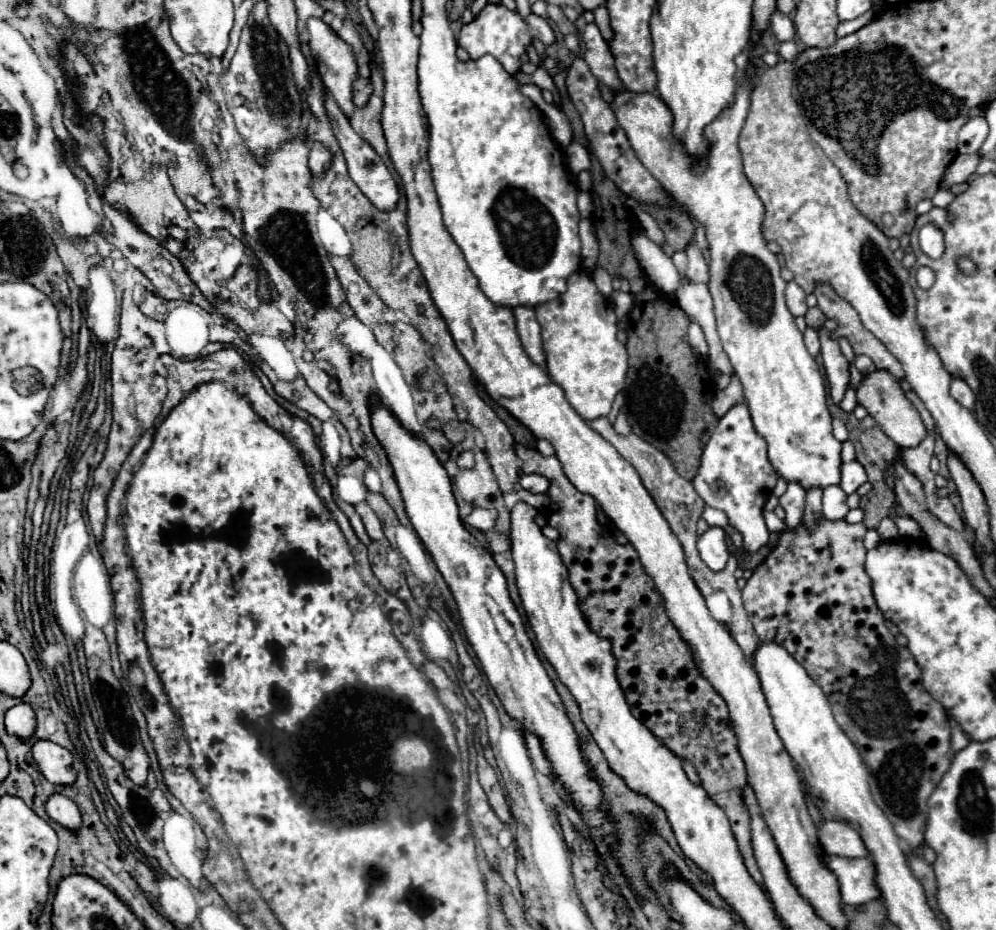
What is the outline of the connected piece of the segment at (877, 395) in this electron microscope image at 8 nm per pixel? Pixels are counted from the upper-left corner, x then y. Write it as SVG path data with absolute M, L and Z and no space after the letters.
M873 371L871 375L867 375L865 383L857 389L857 401L859 405L863 405L867 409L867 413L881 425L881 429L901 447L901 449L907 449L907 447L917 447L925 435L927 435L927 429L921 421L921 415L919 411L905 399L903 395L903 389L899 387L899 381L887 373L887 371Z

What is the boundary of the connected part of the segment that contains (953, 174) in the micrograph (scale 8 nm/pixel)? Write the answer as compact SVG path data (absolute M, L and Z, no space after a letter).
M957 155L957 159L945 169L945 175L941 179L941 189L949 189L951 185L963 183L969 175L975 173L975 167L979 163L979 155Z

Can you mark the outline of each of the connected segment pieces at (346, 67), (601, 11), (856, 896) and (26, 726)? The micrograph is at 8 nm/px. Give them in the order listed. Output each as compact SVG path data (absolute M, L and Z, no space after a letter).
M309 19L307 21L307 31L309 31L311 55L315 59L315 65L317 65L317 71L319 71L319 77L321 77L323 85L335 97L335 101L343 109L343 113L347 117L351 117L357 109L355 103L353 103L353 81L359 77L359 65L357 65L357 57L355 57L351 45L345 43L323 19Z
M601 5L593 13L595 13L595 23L601 29L601 35L605 37L605 41L609 41L611 39L611 27L609 27L609 13L607 13L607 9Z
M823 855L825 867L835 873L841 891L843 905L863 905L879 897L879 889L875 885L875 869L869 857L863 859L845 859Z
M17 703L5 713L5 727L11 735L31 737L35 731L35 713L29 703Z

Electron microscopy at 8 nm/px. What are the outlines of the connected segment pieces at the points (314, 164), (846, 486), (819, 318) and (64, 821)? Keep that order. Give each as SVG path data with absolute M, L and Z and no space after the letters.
M313 143L311 153L309 153L309 171L311 171L311 175L315 179L317 179L317 175L325 175L329 163L331 163L331 153L321 143Z
M851 461L851 463L843 463L841 465L841 483L839 487L851 495L857 491L859 485L863 485L867 481L867 475L865 475L865 469L861 467L861 463L857 461Z
M813 307L813 309L809 309L809 311L805 313L805 321L807 321L807 325L809 325L809 327L819 329L819 327L823 325L823 321L825 321L825 315L823 315L817 307Z
M61 793L49 795L49 799L45 803L45 809L47 809L47 815L51 819L55 819L57 823L61 823L67 829L77 829L79 823L81 823L81 813L79 813L77 805Z

